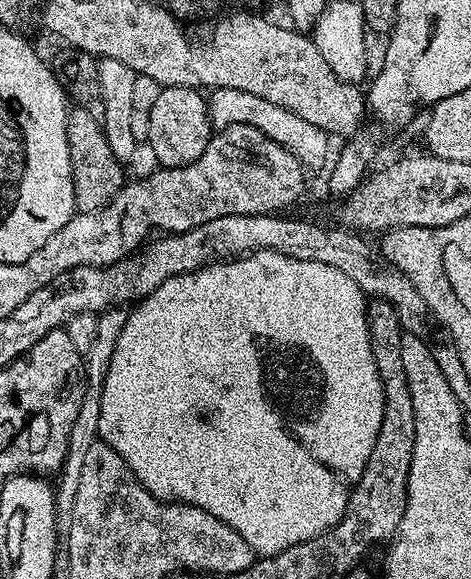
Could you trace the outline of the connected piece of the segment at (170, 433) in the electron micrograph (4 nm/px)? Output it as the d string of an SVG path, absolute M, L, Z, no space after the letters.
M265 248L249 256L210 264L188 274L168 278L152 294L141 297L134 309L129 309L124 326L116 338L116 350L112 350L113 364L106 371L104 395L100 398L101 443L112 446L120 458L136 474L139 484L148 489L158 500L191 504L200 510L208 510L212 518L220 518L259 557L275 556L288 546L309 542L321 532L326 532L346 515L350 491L364 474L364 466L376 446L376 434L380 434L380 422L384 418L384 390L380 374L376 370L376 358L372 358L368 297L366 293L336 266L324 262L304 262L288 254L280 254Z

